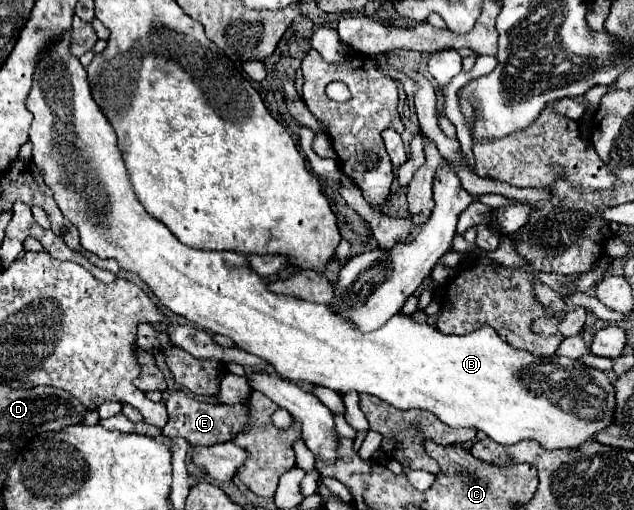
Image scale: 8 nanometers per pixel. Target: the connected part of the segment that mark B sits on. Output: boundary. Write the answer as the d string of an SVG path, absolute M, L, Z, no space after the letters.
M72 29L64 31L60 39L52 41L36 59L36 71L34 71L34 79L32 79L32 89L30 89L30 95L26 99L26 107L28 111L34 115L34 121L30 125L30 143L32 143L32 161L34 165L38 167L44 183L52 189L54 193L54 199L62 211L62 215L72 221L76 225L76 229L80 231L80 245L102 257L102 259L116 259L120 263L122 269L126 271L132 271L136 275L140 275L146 285L152 289L152 293L160 299L162 305L166 305L172 313L178 313L182 317L186 317L188 321L192 323L198 323L200 327L208 329L210 333L216 333L216 335L226 335L230 337L240 349L252 353L252 355L258 355L262 359L266 359L274 369L276 373L282 377L282 379L288 379L288 381L308 381L312 385L320 385L320 387L328 387L336 393L348 393L348 391L356 391L356 393L370 393L370 395L376 395L378 399L394 405L396 409L426 409L426 411L432 411L438 419L442 419L446 425L450 427L476 427L480 431L484 431L490 439L494 439L496 443L502 443L502 445L514 445L518 441L524 441L524 439L536 439L542 447L546 449L572 449L572 447L578 447L580 443L588 441L594 437L594 433L602 431L604 427L608 427L612 423L612 417L614 417L614 387L612 383L608 381L608 377L598 371L598 369L592 369L592 367L586 367L584 363L578 363L574 359L568 359L564 357L564 365L562 365L562 357L558 355L552 355L552 357L546 357L546 359L540 359L536 355L532 355L530 351L524 351L524 349L516 349L516 347L510 347L502 337L498 337L498 333L490 327L490 325L482 325L478 327L476 331L472 333L466 333L466 335L444 335L440 333L436 327L430 327L426 323L418 323L414 317L410 315L402 315L402 313L396 313L394 317L390 317L386 321L386 325L382 329L376 329L376 331L370 331L370 333L362 333L358 331L358 327L354 327L354 323L350 323L350 319L334 313L330 307L326 305L320 305L320 303L312 303L312 301L304 301L304 299L298 299L298 297L288 297L288 295L278 295L274 291L268 289L268 281L258 275L254 269L250 269L250 263L248 263L248 255L246 253L238 253L238 251L206 251L206 249L192 249L184 243L178 241L178 237L164 225L160 223L158 219L154 219L152 215L146 213L146 209L140 205L140 201L136 199L132 187L130 187L130 181L128 181L128 173L126 173L126 167L124 167L124 161L122 161L122 155L120 155L120 149L116 145L116 131L110 127L110 121L106 119L106 115L100 111L100 107L94 103L94 97L92 97L92 91L90 91L90 85L88 85L88 77L86 77L86 69L82 67L80 59L76 55L70 53L70 43L72 43Z

